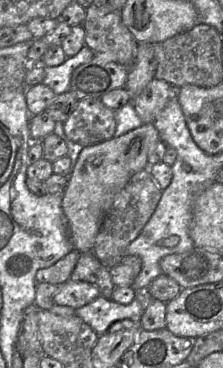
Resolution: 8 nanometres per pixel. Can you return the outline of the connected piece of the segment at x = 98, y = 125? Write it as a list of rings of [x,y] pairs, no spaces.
[[[79,99],[74,111],[64,121],[66,136],[73,142],[85,147],[94,145],[114,137],[116,130],[115,111],[106,107],[100,99]]]

